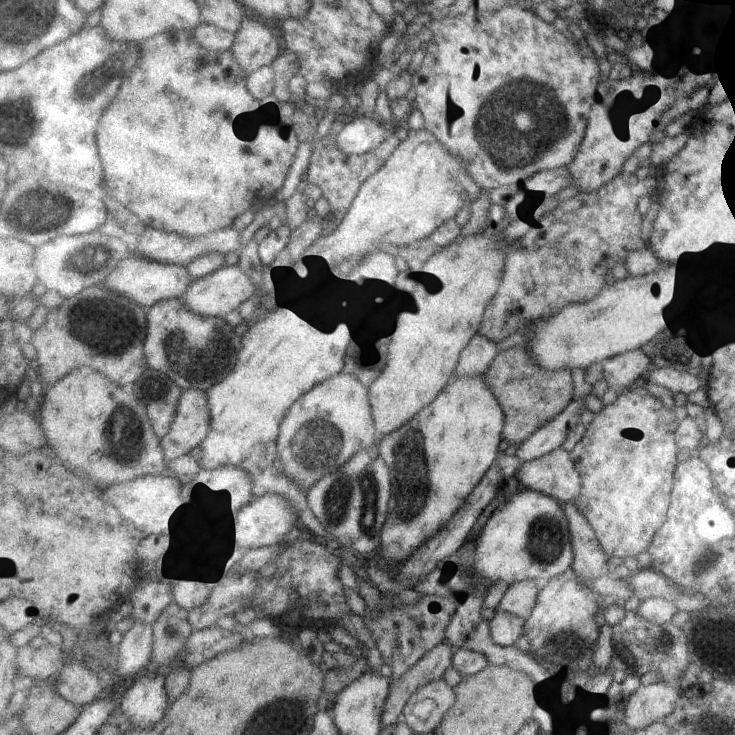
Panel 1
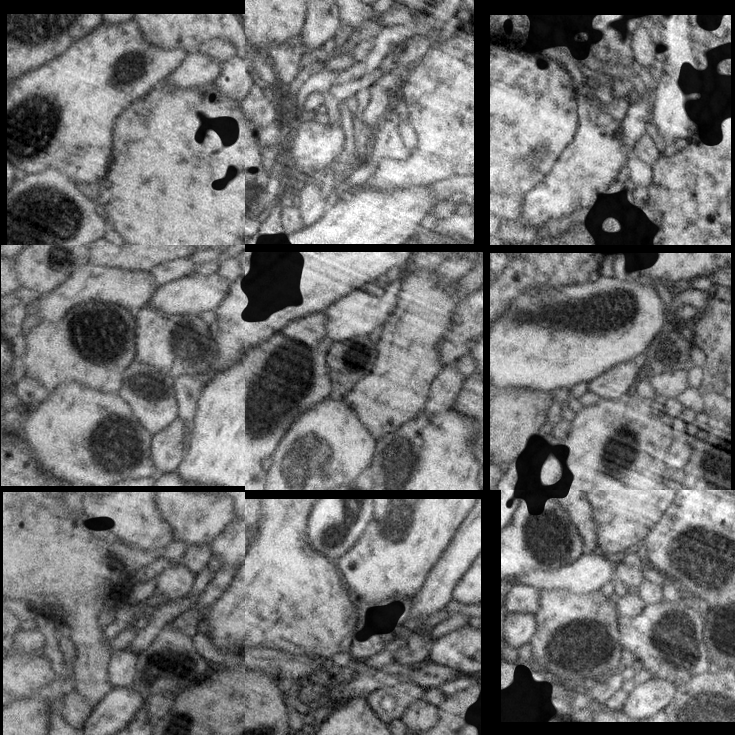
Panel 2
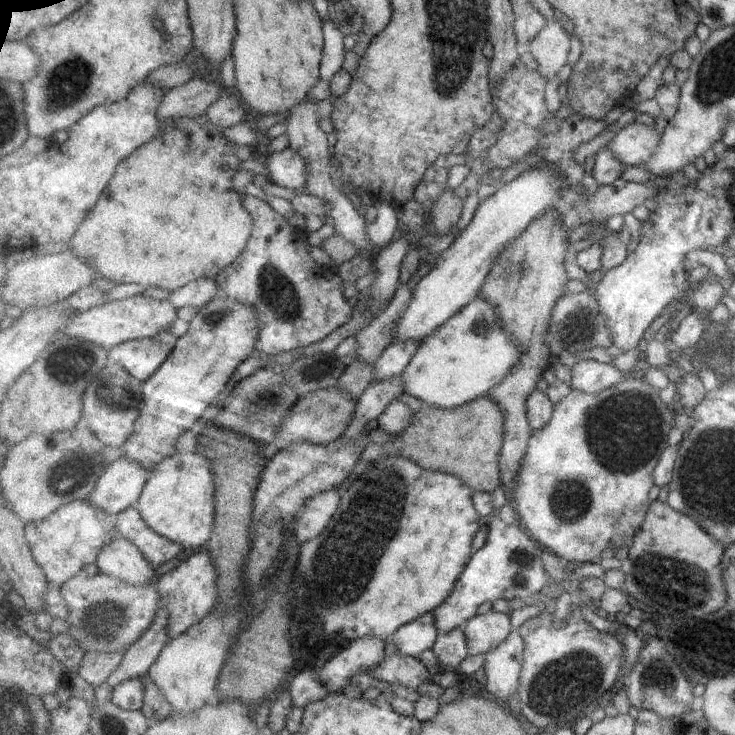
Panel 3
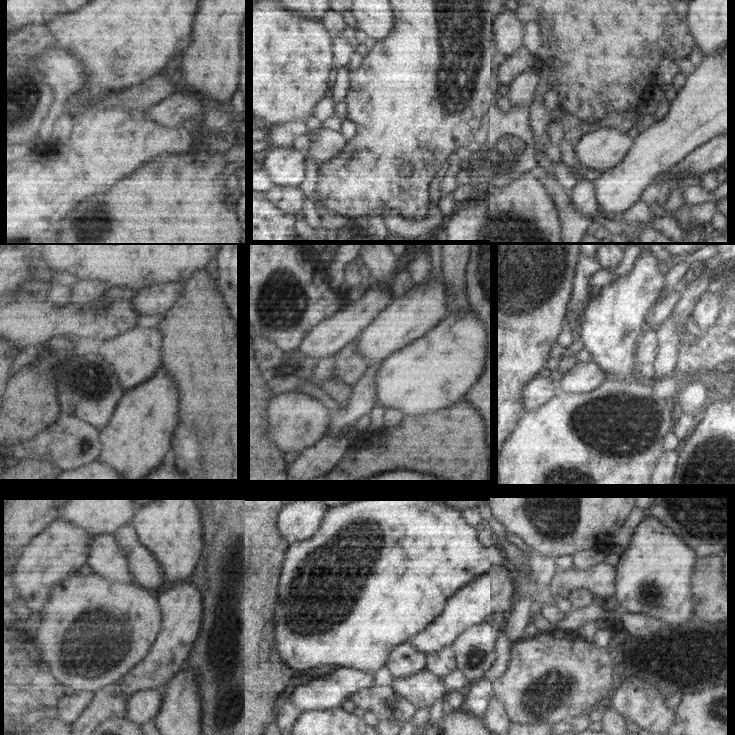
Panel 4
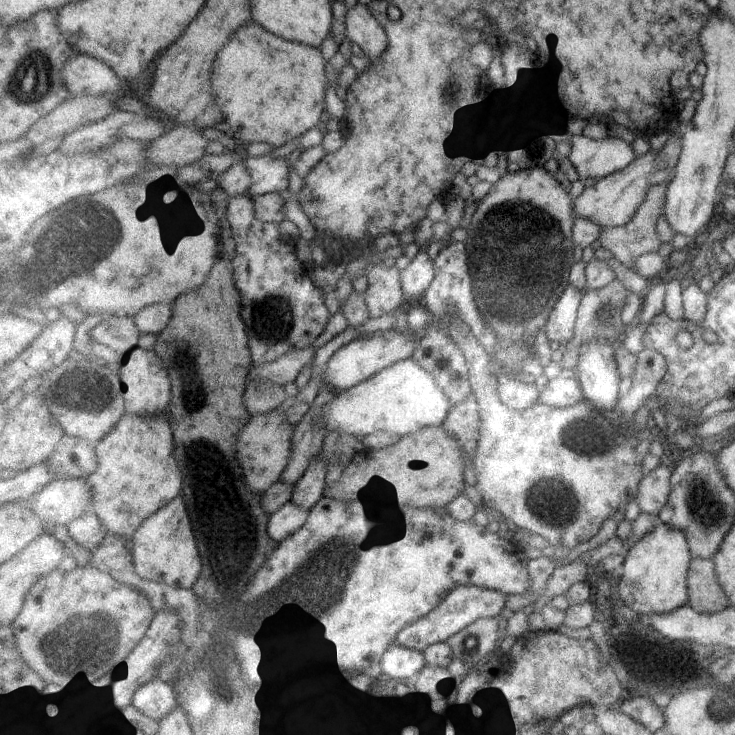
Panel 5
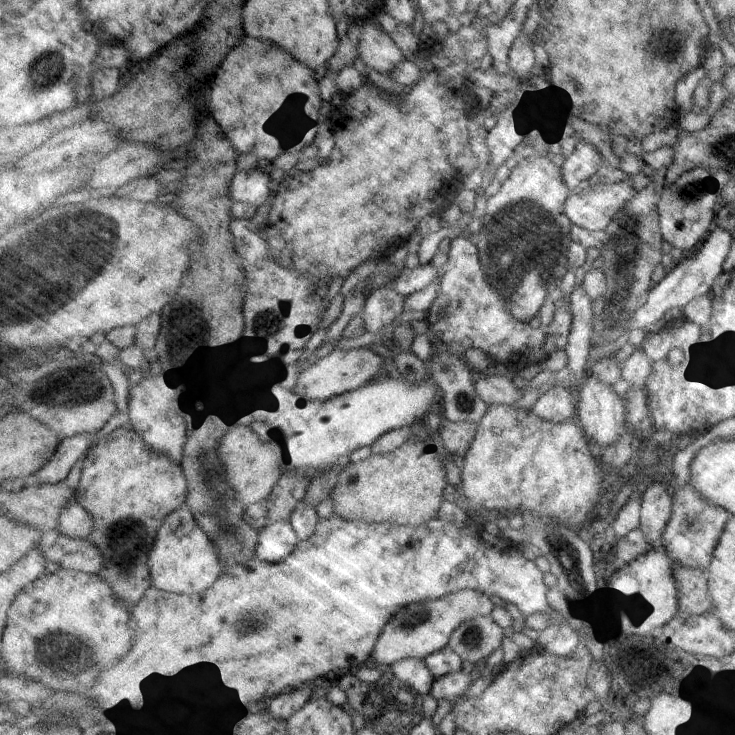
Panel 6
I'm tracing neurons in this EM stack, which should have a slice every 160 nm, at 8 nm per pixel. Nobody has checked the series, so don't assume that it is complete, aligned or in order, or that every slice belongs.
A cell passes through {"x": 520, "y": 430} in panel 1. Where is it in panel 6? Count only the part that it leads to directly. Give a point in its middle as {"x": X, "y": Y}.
{"x": 407, "y": 486}

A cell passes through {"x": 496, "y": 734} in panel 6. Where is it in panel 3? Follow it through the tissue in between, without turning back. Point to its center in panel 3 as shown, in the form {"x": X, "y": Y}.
{"x": 503, "y": 667}

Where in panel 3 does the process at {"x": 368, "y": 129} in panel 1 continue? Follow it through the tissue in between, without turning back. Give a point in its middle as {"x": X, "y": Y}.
{"x": 287, "y": 168}

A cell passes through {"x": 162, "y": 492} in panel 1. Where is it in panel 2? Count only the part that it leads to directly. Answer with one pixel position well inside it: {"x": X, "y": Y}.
{"x": 133, "y": 514}

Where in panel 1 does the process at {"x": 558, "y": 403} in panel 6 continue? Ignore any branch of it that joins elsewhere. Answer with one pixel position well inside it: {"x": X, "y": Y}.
{"x": 621, "y": 372}

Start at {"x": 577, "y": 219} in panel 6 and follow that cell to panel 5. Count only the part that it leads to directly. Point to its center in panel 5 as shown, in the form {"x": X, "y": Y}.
{"x": 613, "y": 202}

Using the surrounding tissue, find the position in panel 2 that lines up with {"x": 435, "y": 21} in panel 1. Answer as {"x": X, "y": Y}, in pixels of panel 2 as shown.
{"x": 419, "y": 19}

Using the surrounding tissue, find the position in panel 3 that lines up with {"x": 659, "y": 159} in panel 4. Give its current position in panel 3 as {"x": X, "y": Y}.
{"x": 668, "y": 162}

